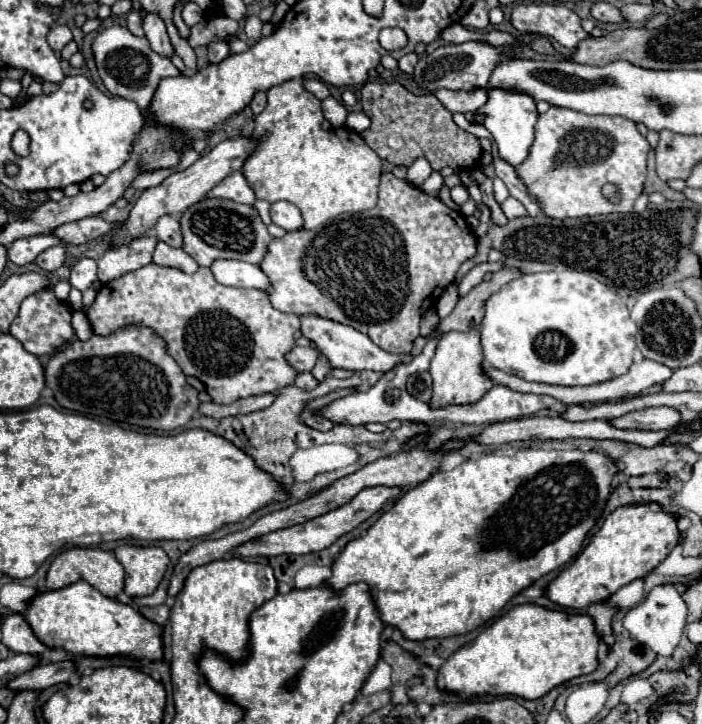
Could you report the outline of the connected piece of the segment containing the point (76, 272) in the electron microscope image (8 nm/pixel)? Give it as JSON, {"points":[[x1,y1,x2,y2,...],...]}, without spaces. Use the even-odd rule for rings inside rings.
{"points":[[83,258,72,266,68,281,71,287,84,292,84,290,87,290,97,279,97,264,95,260]]}

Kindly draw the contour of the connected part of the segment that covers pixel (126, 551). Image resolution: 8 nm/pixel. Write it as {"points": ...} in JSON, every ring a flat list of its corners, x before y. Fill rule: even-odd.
{"points":[[122,544,114,550,114,554,124,566,124,592,128,596,148,596,156,590,168,566,168,556,160,546]]}

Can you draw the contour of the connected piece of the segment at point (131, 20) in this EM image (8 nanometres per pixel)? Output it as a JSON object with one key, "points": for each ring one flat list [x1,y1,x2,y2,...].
{"points":[[131,10,127,14,126,23,128,29,138,37,143,37,144,31,142,28,142,17,140,16,140,12,136,12,135,10]]}

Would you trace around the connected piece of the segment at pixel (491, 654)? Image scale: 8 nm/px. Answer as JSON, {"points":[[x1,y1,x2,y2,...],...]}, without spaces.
{"points":[[520,604,492,622,480,636,456,650,438,670,438,686,462,698,474,694,542,698,552,688,598,668,598,644,594,620,588,614,566,614,538,604]]}

